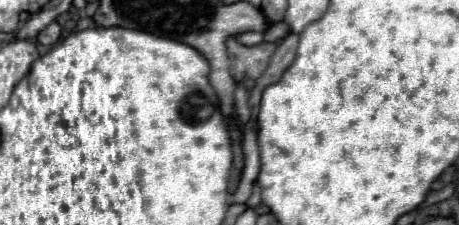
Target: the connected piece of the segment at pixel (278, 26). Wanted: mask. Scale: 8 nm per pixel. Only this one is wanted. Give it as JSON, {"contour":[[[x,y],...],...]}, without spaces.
{"contour":[[[276,22],[276,24],[272,24],[272,26],[264,32],[264,40],[268,40],[268,42],[276,42],[276,40],[282,40],[286,34],[288,34],[286,22]]]}

